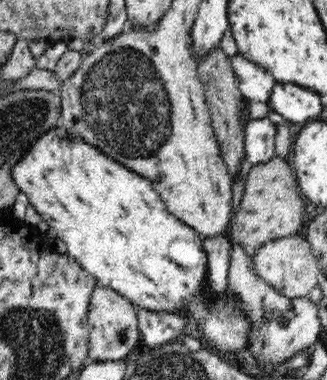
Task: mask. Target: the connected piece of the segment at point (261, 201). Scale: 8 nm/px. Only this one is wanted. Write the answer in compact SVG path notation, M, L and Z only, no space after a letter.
M273 157L264 164L253 165L249 169L248 182L243 192L238 216L236 216L236 232L234 238L242 245L244 252L252 257L263 244L278 238L290 236L302 224L301 191L297 176L292 174L292 168L286 160Z

